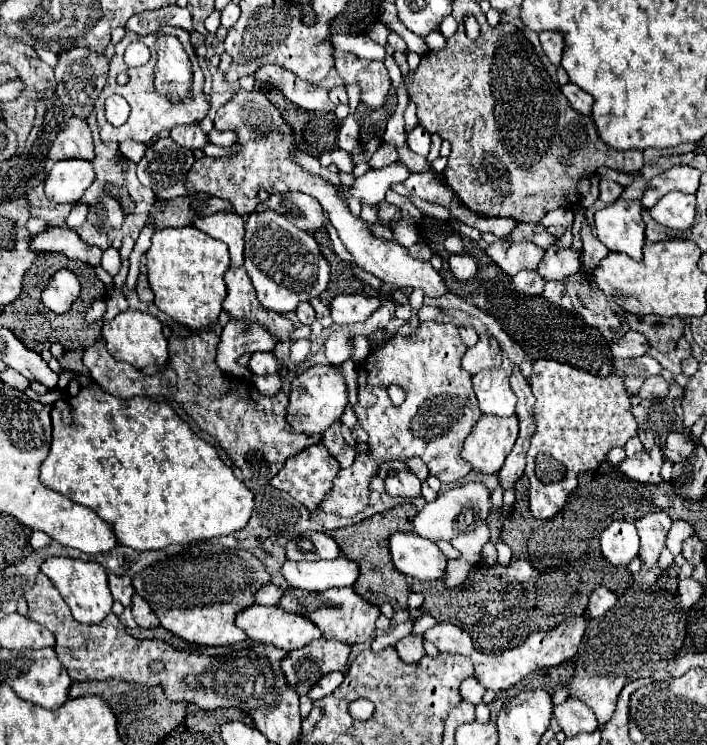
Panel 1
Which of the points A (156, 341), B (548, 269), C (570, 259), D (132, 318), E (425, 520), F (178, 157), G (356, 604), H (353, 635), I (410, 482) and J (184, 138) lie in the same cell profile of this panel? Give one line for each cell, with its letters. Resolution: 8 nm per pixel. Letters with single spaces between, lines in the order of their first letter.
A D
B C
E
F
G H
I
J

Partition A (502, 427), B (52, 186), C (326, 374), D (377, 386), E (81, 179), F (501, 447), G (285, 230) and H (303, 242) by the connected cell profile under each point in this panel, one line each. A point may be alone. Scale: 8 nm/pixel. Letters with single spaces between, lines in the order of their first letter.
A F
B E
C
D
G H

